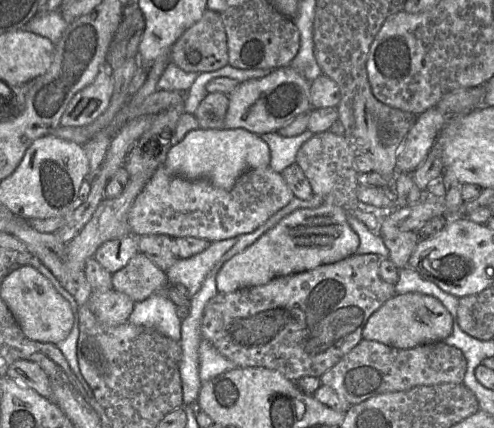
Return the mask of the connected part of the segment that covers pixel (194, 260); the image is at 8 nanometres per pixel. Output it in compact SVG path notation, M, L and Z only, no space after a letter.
M238 238L211 242L208 248L190 258L177 257L175 263L166 271L168 284L184 285L191 299L220 258L237 243Z

